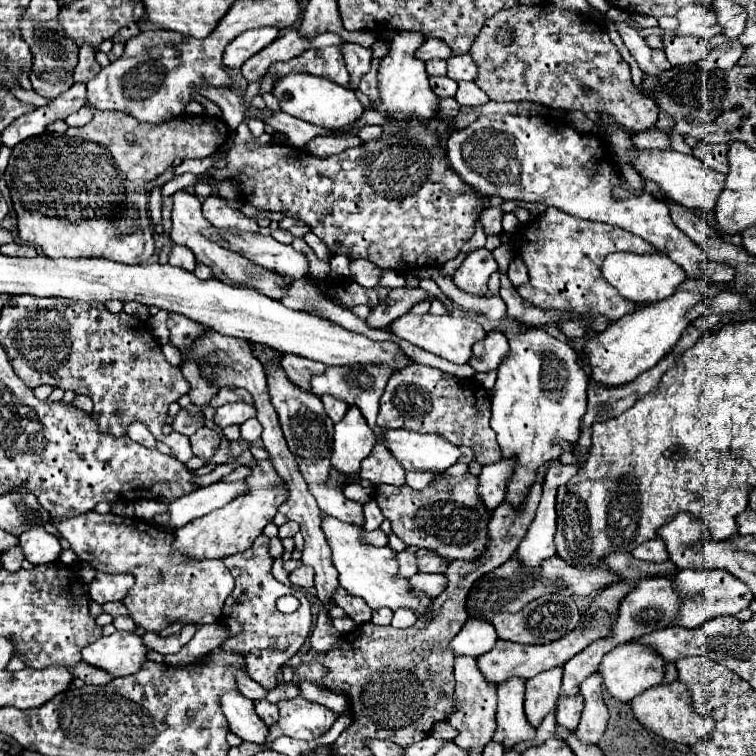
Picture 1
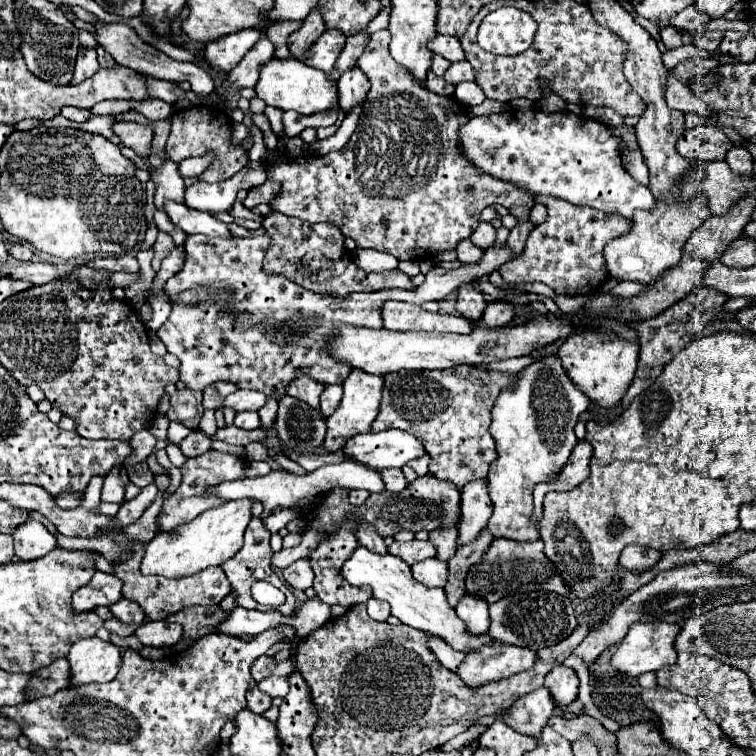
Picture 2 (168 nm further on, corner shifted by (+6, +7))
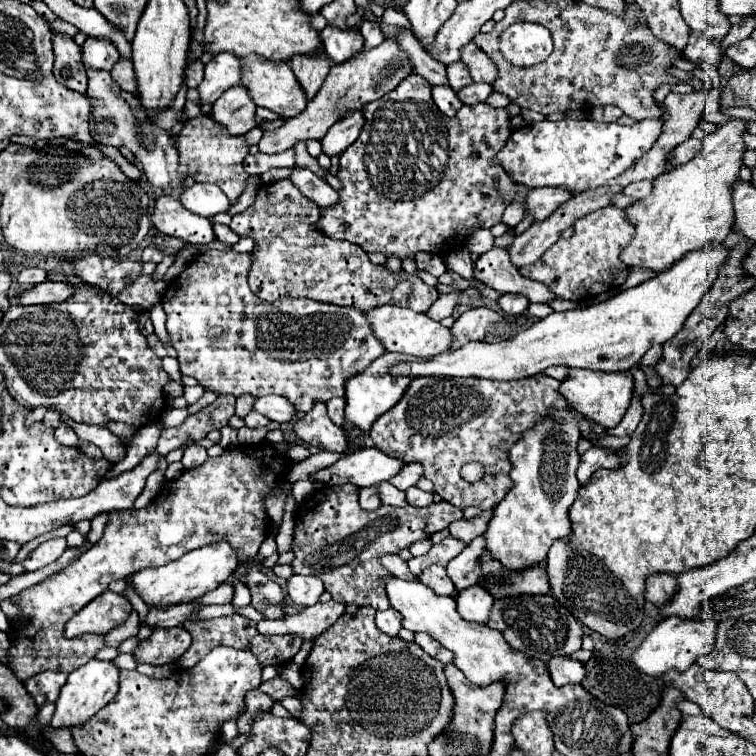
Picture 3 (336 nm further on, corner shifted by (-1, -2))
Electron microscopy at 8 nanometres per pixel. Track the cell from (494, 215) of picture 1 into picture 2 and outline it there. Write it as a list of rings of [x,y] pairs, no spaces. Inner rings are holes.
[[[480,222],[478,228],[474,230],[474,234],[470,236],[470,240],[472,240],[478,248],[486,250],[486,248],[490,248],[490,246],[496,242],[496,230],[494,230],[490,224]]]

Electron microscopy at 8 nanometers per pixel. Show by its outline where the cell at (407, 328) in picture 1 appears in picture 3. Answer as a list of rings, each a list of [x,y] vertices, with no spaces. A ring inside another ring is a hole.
[[[383,305],[377,307],[369,313],[371,325],[375,329],[375,335],[381,339],[383,347],[387,351],[395,351],[395,353],[405,353],[405,355],[413,355],[413,357],[431,357],[437,353],[447,351],[453,345],[453,333],[451,329],[443,327],[439,321],[433,321],[431,317],[427,317],[425,313],[415,313],[407,307],[395,307],[395,305]]]

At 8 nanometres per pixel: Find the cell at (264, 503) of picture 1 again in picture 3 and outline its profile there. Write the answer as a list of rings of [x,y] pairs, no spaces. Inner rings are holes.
[[[221,539],[195,551],[189,551],[179,561],[171,561],[161,567],[149,567],[135,573],[133,587],[149,607],[169,607],[177,603],[189,603],[191,599],[197,599],[199,595],[213,591],[219,583],[227,581],[237,567],[239,567],[237,551],[225,539]]]

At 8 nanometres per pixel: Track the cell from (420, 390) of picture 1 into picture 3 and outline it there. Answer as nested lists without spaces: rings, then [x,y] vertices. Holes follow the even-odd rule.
[[[543,373],[525,377],[519,381],[489,381],[489,379],[451,379],[451,377],[423,377],[423,379],[411,379],[407,391],[399,399],[375,427],[371,427],[369,437],[373,439],[375,447],[381,451],[387,451],[389,455],[395,455],[403,459],[405,463],[419,461],[425,467],[425,477],[433,483],[433,491],[439,493],[447,503],[467,509],[467,507],[479,507],[483,511],[493,509],[499,499],[503,499],[507,487],[507,475],[511,471],[511,463],[507,459],[507,451],[511,449],[511,443],[519,439],[519,435],[531,427],[531,419],[539,415],[539,411],[545,411],[551,403],[555,407],[567,407],[563,395],[559,393],[559,381],[553,377],[547,377]],[[469,461],[477,461],[485,467],[485,475],[481,481],[469,483],[461,477],[461,467]]]

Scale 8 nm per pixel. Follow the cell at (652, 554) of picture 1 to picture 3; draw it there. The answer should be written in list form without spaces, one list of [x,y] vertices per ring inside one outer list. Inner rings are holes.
[[[655,573],[647,577],[645,583],[645,599],[651,601],[653,605],[667,603],[671,595],[675,593],[675,577],[669,573]]]

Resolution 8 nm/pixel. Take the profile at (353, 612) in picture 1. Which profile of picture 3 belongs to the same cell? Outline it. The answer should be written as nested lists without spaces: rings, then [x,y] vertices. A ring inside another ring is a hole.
[[[339,485],[339,487],[325,487],[319,491],[313,491],[295,511],[295,539],[293,539],[293,553],[295,559],[291,563],[293,573],[299,575],[315,575],[323,581],[325,591],[331,593],[331,597],[339,603],[351,605],[355,603],[357,607],[375,607],[375,609],[389,609],[389,599],[383,591],[383,581],[381,577],[392,575],[379,561],[379,555],[383,553],[397,553],[399,549],[409,547],[411,543],[419,539],[427,539],[437,531],[447,529],[451,523],[459,521],[463,517],[463,511],[453,507],[447,501],[431,503],[427,507],[387,507],[381,505],[375,511],[363,511],[357,503],[359,487],[355,485]]]

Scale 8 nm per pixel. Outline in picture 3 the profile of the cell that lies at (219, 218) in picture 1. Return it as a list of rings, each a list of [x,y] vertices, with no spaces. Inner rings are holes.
[[[193,183],[185,187],[181,193],[181,203],[191,213],[207,219],[211,219],[217,213],[225,213],[231,207],[227,195],[217,185],[209,183]]]

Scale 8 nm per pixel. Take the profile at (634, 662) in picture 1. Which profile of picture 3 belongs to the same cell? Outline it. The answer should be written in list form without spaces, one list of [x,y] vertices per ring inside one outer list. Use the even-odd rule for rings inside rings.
[[[663,619],[645,639],[643,643],[635,649],[635,653],[631,655],[631,663],[651,675],[663,675],[665,671],[685,671],[689,665],[695,663],[695,659],[699,655],[705,655],[707,651],[713,649],[713,641],[715,641],[715,631],[717,631],[717,623],[715,621],[707,621],[707,623],[695,623],[689,619]]]

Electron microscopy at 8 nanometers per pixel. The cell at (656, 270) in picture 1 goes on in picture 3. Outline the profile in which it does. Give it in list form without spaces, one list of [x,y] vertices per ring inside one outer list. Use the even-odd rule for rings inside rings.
[[[731,119],[715,133],[705,135],[703,151],[691,159],[691,163],[661,173],[653,181],[653,193],[643,199],[639,207],[629,207],[625,211],[627,219],[635,225],[631,243],[619,255],[627,267],[643,267],[661,273],[677,263],[685,253],[713,241],[725,241],[733,229],[731,219],[735,219],[731,211],[731,183],[737,179],[739,167],[743,165],[743,131],[745,121]]]

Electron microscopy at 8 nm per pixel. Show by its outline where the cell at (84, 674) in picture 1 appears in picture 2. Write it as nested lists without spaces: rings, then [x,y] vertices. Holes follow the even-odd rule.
[[[66,658],[54,660],[50,666],[44,666],[32,674],[32,682],[28,682],[28,700],[36,700],[40,696],[52,696],[58,690],[68,686],[70,666]]]

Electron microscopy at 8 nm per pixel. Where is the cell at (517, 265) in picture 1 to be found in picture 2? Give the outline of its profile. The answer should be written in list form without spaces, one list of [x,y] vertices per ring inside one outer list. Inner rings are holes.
[[[378,30],[370,36],[364,54],[358,58],[360,70],[370,78],[370,92],[360,114],[360,122],[342,150],[330,152],[326,156],[296,156],[280,164],[268,166],[268,180],[282,184],[282,192],[272,200],[272,210],[286,216],[296,216],[306,222],[330,222],[340,226],[346,238],[358,242],[360,248],[372,248],[378,252],[388,252],[398,260],[424,260],[424,256],[436,256],[444,250],[454,250],[464,238],[470,238],[484,208],[502,204],[518,220],[510,230],[508,246],[516,256],[524,250],[524,242],[534,228],[530,222],[530,210],[534,206],[534,196],[520,186],[492,178],[490,174],[480,174],[458,146],[458,128],[470,120],[464,112],[466,108],[456,102],[456,98],[438,96],[426,86],[420,86],[416,78],[408,76],[404,66],[400,66],[388,50],[388,30]]]

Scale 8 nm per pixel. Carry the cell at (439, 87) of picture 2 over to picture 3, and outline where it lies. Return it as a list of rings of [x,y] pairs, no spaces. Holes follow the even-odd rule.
[[[435,85],[433,87],[433,101],[441,109],[441,113],[447,113],[447,115],[455,115],[459,111],[459,107],[463,105],[459,101],[457,93],[449,85]]]

